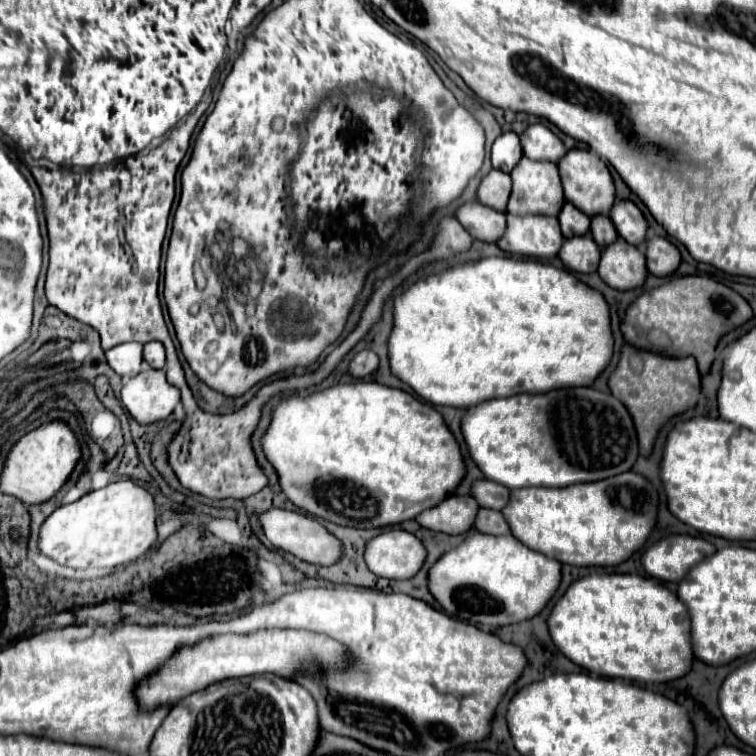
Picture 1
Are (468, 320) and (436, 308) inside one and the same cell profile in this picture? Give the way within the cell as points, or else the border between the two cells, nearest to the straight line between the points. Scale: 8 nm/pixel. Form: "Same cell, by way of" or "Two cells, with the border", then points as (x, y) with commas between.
Same cell, by way of (452, 311)

